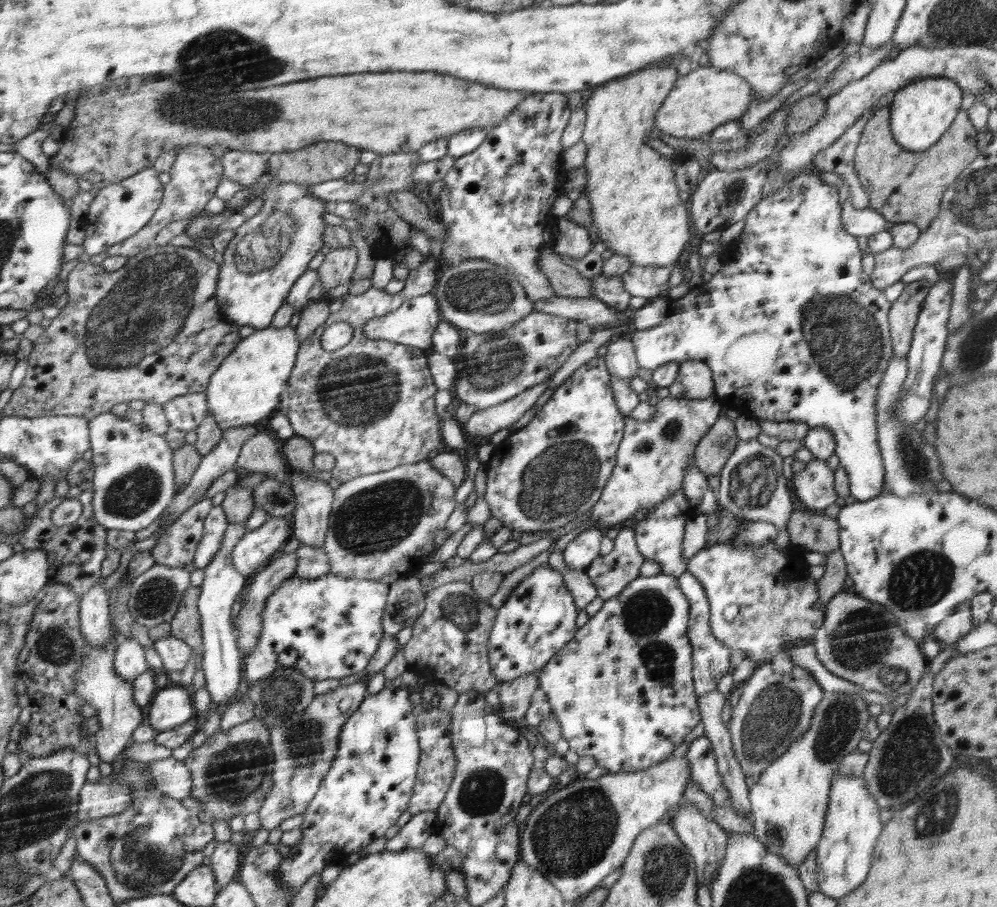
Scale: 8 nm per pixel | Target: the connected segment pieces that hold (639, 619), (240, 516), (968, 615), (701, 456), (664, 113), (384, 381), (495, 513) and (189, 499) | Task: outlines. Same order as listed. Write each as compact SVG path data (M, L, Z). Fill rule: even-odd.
M659 573L654 576L640 575L628 586L620 591L618 596L604 602L604 606L588 622L577 630L575 637L558 651L539 673L539 684L546 693L552 714L558 719L562 736L570 744L572 751L577 751L578 756L593 756L597 765L606 768L608 772L634 772L653 767L668 757L668 754L682 742L686 736L701 720L700 705L697 703L696 684L693 680L692 645L687 632L689 625L689 603L685 594L679 587L677 577Z
M236 484L227 490L227 497L222 504L229 524L234 526L246 526L248 518L253 515L256 508L256 502L253 500L252 488L236 486Z
M970 602L956 608L952 615L938 624L933 631L932 638L942 645L952 645L973 629L972 611Z
M721 415L708 434L697 444L694 462L696 468L706 478L720 474L737 442L734 421Z
M705 65L693 68L678 80L669 98L657 114L658 131L676 138L700 138L717 130L722 124L739 120L752 101L753 85L731 70L718 70Z
M428 256L428 260L423 262L422 265L415 270L409 272L409 275L405 279L405 285L402 290L397 294L390 295L386 293L385 289L370 287L366 292L362 294L349 295L344 302L342 302L342 307L329 314L325 326L330 326L331 324L336 324L337 322L347 322L353 328L353 337L349 340L346 347L334 350L334 352L325 351L322 348L320 336L324 329L316 329L306 340L302 341L301 350L298 351L297 366L293 368L293 375L290 376L288 386L284 390L284 394L281 396L281 407L279 408L279 413L284 414L286 418L290 421L293 428L294 435L299 437L304 437L308 439L313 446L315 454L319 452L332 453L335 459L334 469L331 471L332 478L338 479L341 484L349 483L350 480L357 479L360 476L377 474L378 472L392 470L392 468L397 468L402 465L416 464L426 461L431 457L431 452L441 443L440 436L440 416L436 414L436 386L432 382L432 375L429 369L429 364L427 361L426 354L429 350L420 349L410 346L397 346L393 341L377 341L374 342L370 337L364 335L364 328L368 322L374 320L374 318L380 318L381 316L388 315L397 310L401 304L404 304L406 300L413 299L416 296L422 296L423 294L428 294L433 291L436 286L436 278L438 278L438 262L432 256Z
M598 355L592 360L589 360L586 364L583 364L574 372L570 378L567 378L558 389L552 394L548 401L543 405L541 411L536 412L532 420L521 429L518 429L514 433L508 435L502 442L504 446L504 454L497 459L494 459L489 466L488 476L486 481L486 494L484 500L489 506L489 510L492 517L501 520L502 525L512 531L524 532L541 532L541 531L554 531L556 529L568 529L568 522L574 520L578 514L584 514L588 512L594 504L598 503L598 498L602 493L604 484L608 484L608 478L612 473L614 464L617 464L616 450L618 450L618 444L622 440L623 428L624 428L624 413L617 407L617 401L614 395L612 395L612 387L610 387L610 375L608 365L605 363L604 357Z
M250 425L246 427L236 427L229 428L225 431L224 438L221 440L221 443L214 448L214 450L207 454L203 458L203 464L198 468L196 475L194 476L190 485L184 491L179 492L177 495L177 499L174 500L174 503L168 509L168 512L163 516L162 521L160 522L160 528L158 528L158 539L156 541L156 546L162 542L162 538L164 538L164 534L168 534L168 531L174 524L176 524L178 519L180 519L192 506L200 501L200 498L210 490L210 486L220 478L220 476L224 476L226 472L230 472L233 470L234 466L238 465L240 461L240 457L244 448L244 445L250 438L252 438L257 433L255 425Z

